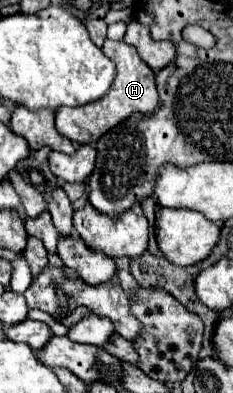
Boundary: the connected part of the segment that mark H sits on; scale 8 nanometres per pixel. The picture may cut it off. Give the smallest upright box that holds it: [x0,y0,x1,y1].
[55,40,159,144]

